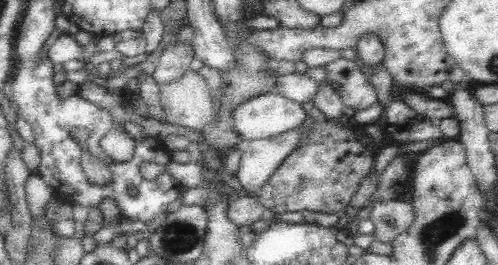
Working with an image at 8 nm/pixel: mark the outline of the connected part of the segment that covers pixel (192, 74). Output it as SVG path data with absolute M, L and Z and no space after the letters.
M192 69L183 72L176 80L158 85L159 100L163 106L167 122L196 130L211 123L212 97L206 79Z

